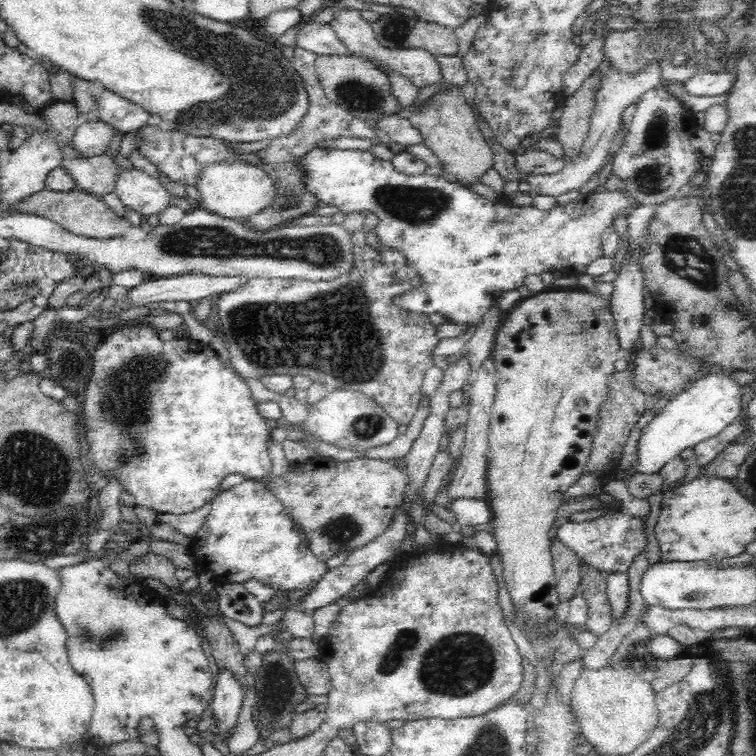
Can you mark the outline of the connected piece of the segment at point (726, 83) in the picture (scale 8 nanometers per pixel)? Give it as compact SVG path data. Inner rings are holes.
M726 70L721 73L704 71L689 78L683 83L683 88L692 96L717 96L718 98L720 94L726 94L731 90L736 79Z

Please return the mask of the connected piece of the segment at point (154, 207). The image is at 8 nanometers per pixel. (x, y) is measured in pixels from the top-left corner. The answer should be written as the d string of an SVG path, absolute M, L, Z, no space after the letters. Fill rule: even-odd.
M119 168L115 179L115 190L122 204L136 211L145 219L155 219L168 202L170 194L161 186L161 182L144 174L142 170Z

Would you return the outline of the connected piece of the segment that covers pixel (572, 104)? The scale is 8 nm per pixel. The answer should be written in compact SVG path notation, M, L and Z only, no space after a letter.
M594 70L572 96L561 100L562 118L556 137L568 159L574 159L581 154L596 108L594 94L601 87L602 76L602 72Z

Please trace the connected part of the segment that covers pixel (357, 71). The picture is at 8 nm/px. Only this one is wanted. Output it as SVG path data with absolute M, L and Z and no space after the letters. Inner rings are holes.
M347 53L317 56L314 66L316 78L328 100L352 114L353 118L375 121L399 112L400 102L393 95L391 80L376 62Z

